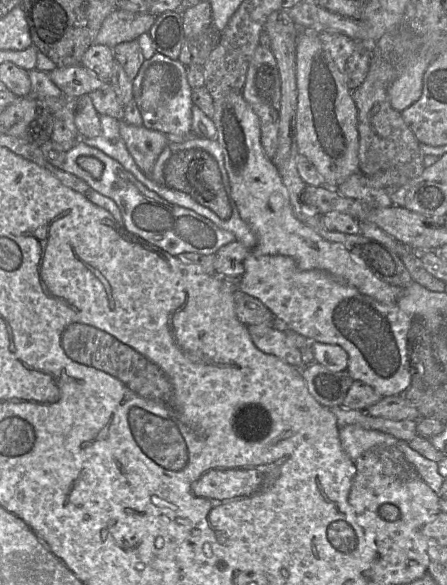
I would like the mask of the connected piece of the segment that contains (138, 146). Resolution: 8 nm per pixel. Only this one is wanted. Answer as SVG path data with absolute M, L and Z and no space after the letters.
M121 120L119 123L119 130L120 136L122 137L125 146L132 158L134 159L136 165L148 177L150 177L154 164L162 151L167 146L177 144L170 142L168 136L165 133L148 129L143 125L134 126L127 124L126 122Z

